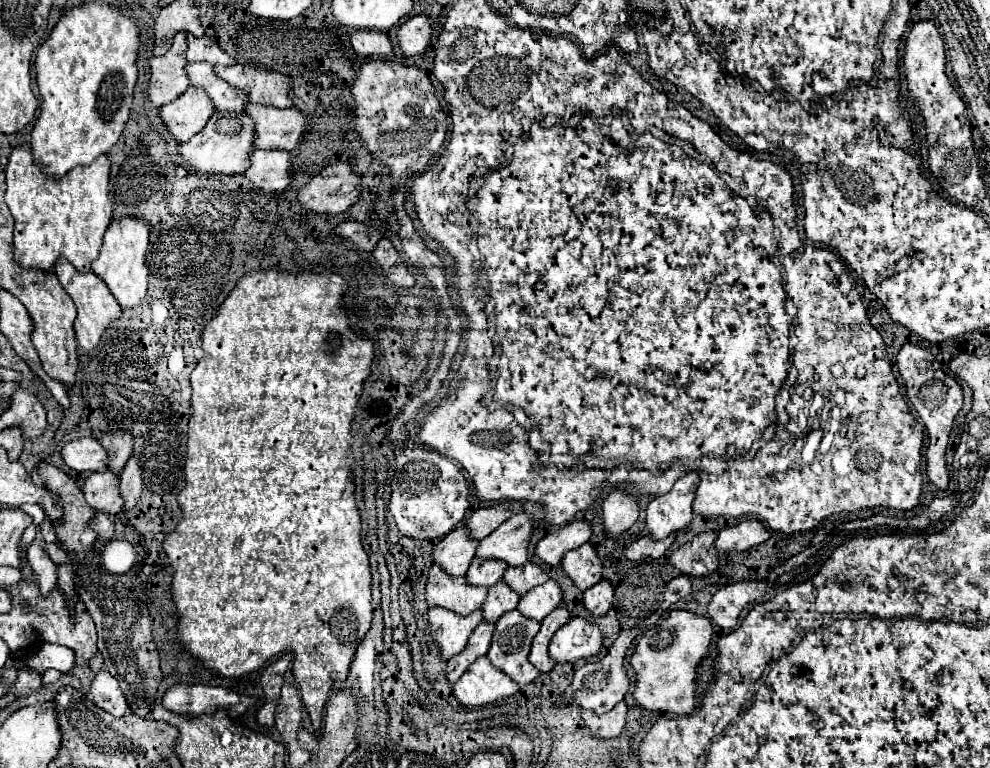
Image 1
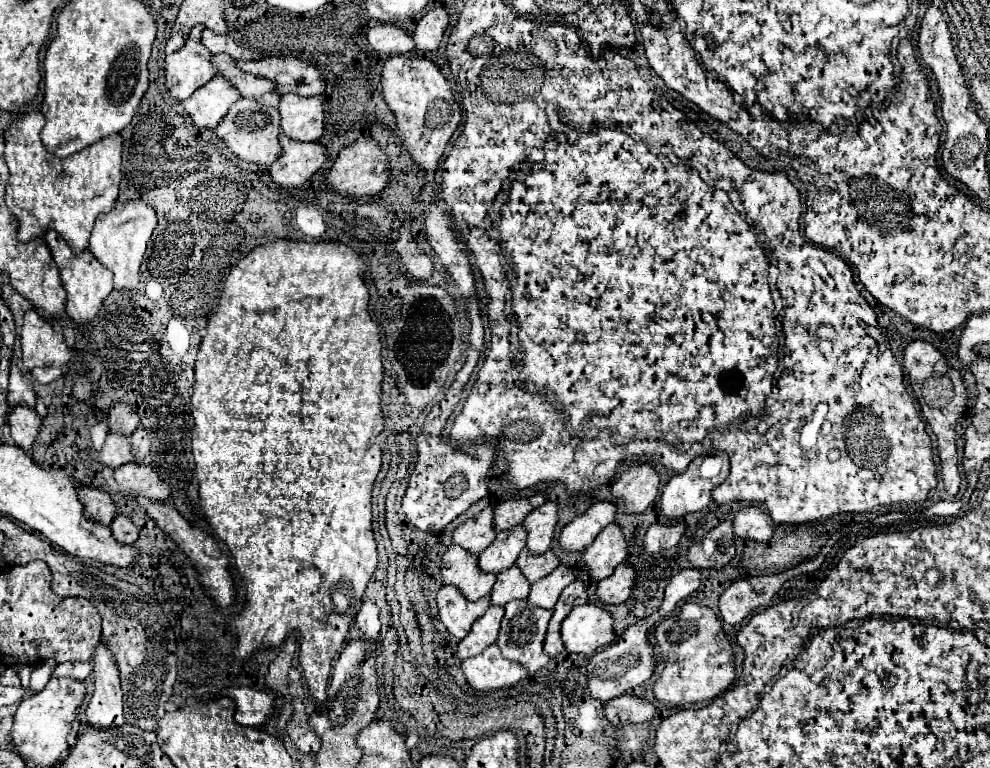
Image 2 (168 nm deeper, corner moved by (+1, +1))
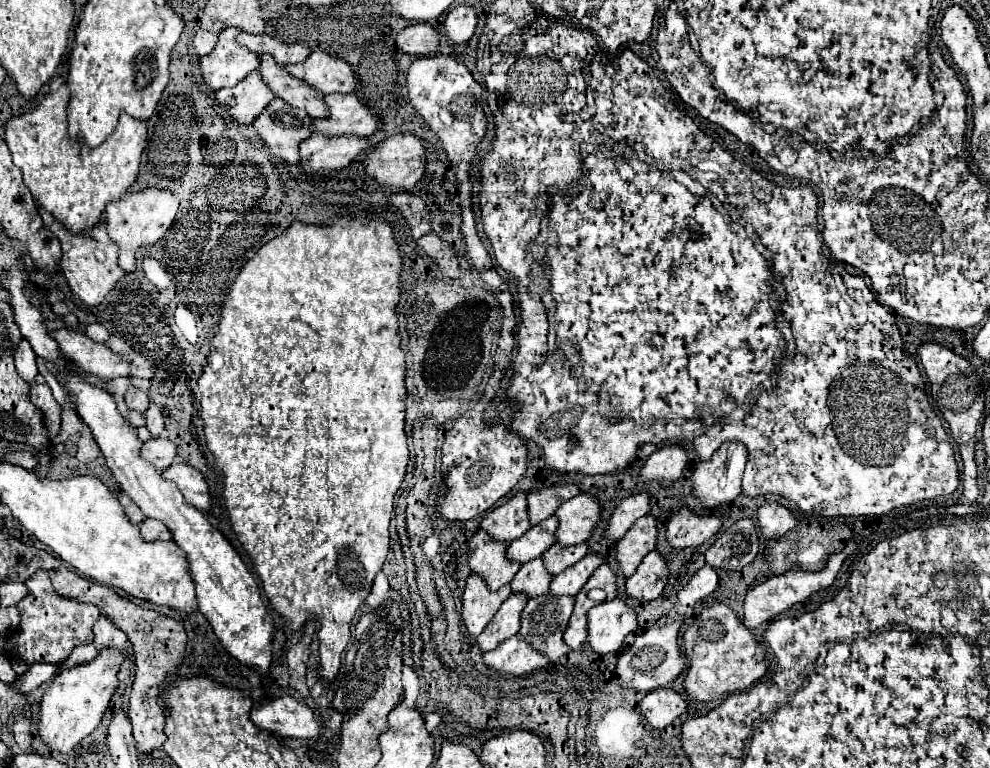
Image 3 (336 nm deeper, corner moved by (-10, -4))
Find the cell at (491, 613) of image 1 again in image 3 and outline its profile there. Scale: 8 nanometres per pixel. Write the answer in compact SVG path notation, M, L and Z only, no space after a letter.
M533 559L517 571L515 579L511 581L511 591L521 593L527 599L533 599L533 597L539 597L539 595L547 595L549 583L551 583L551 575L547 573L543 561Z

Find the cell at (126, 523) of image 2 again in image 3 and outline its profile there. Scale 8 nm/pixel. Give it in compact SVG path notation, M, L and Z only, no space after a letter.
M145 519L141 525L141 537L143 541L167 541L171 539L171 533L167 531L167 527L161 523L161 521L151 521L151 519Z

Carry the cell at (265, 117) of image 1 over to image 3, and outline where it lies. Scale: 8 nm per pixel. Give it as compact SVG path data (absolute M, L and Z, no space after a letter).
M355 93L327 95L323 101L327 105L329 115L311 121L313 133L323 133L325 137L339 137L339 135L367 137L377 131L375 115L365 105L361 105Z

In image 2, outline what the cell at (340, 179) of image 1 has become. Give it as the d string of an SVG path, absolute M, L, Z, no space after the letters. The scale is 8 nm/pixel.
M360 138L354 144L346 146L332 170L326 174L328 184L332 184L332 188L336 192L348 194L348 196L366 196L366 194L378 194L380 190L386 188L388 180L390 180L390 166L388 166L388 156L386 152L372 140L372 138Z

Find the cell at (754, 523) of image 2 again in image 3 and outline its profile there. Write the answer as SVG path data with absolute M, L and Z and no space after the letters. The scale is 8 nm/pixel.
M767 503L757 509L759 527L765 539L777 539L783 537L789 529L797 525L797 519L789 509L785 509L779 503Z

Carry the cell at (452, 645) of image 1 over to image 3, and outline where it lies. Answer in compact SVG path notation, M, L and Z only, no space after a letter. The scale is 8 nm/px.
M469 575L465 583L465 591L461 597L461 617L465 621L467 631L477 637L485 625L493 619L501 603L511 595L511 587L505 585L499 591L489 591L487 585L483 585L483 579Z

